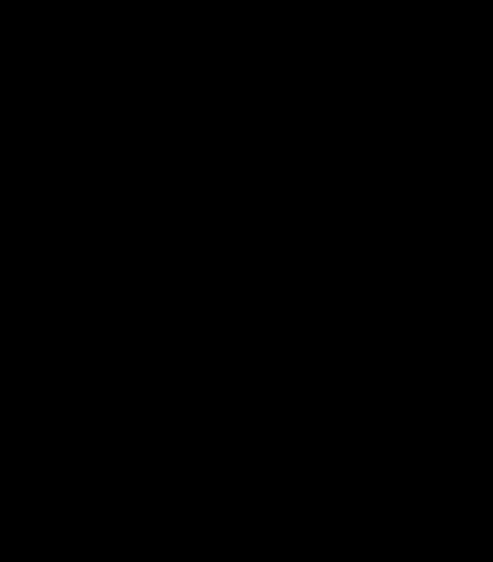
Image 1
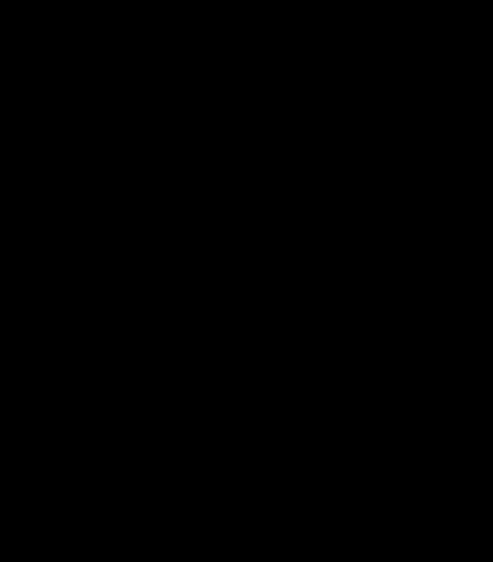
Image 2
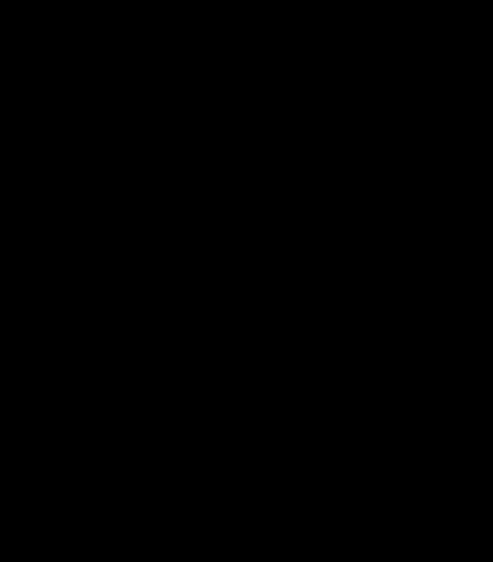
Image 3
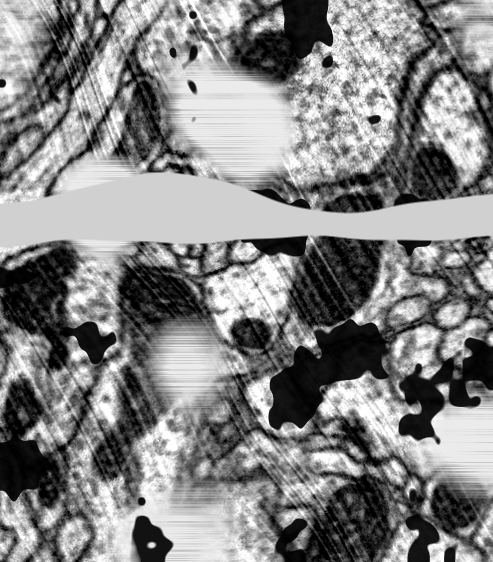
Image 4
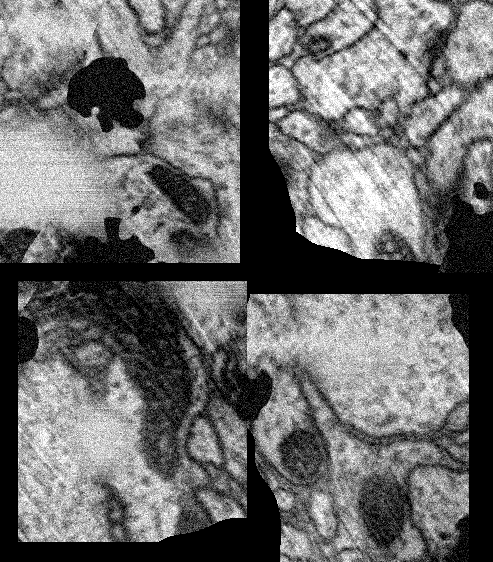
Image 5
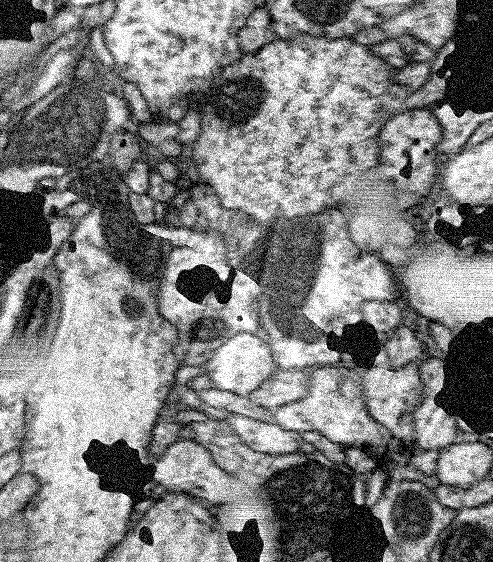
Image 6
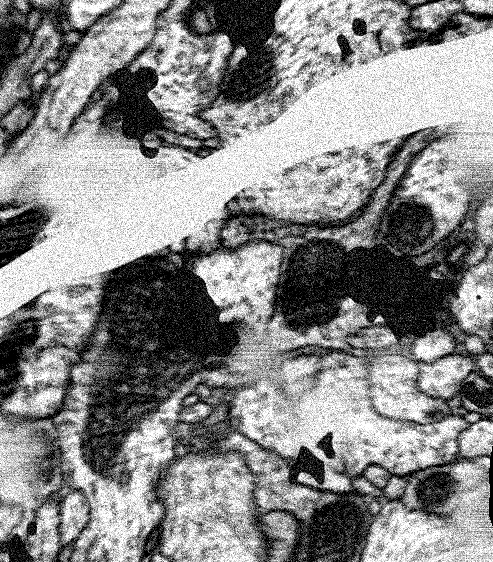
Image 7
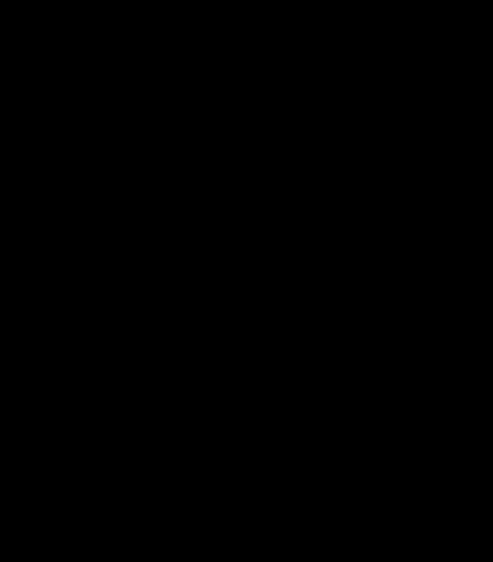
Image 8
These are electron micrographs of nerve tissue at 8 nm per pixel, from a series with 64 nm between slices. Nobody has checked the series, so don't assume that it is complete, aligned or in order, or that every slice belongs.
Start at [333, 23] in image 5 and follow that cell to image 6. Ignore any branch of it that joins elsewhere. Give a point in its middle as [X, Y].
[392, 393]

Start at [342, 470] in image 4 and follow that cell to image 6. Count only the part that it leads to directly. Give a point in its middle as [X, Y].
[261, 436]

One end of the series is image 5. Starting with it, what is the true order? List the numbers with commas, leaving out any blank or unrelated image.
5, 7, 4, 6

